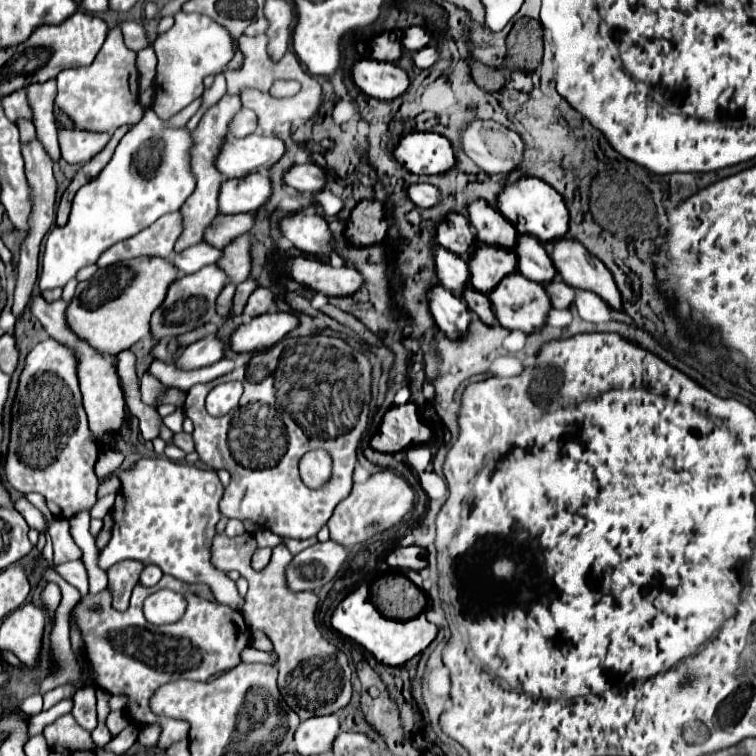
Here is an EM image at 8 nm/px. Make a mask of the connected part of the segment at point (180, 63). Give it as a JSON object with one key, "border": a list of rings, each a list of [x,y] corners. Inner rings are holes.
{"border":[[[182,9],[174,15],[174,25],[166,33],[158,35],[152,47],[158,57],[158,73],[154,79],[156,97],[152,109],[162,121],[170,119],[200,97],[204,93],[204,77],[210,73],[222,73],[232,55],[240,49],[238,39],[234,39],[226,27],[220,27],[220,23],[208,19],[206,15],[184,13]]]}

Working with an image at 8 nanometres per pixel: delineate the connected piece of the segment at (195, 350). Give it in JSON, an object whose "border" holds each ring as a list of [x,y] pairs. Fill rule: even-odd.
{"border":[[[208,337],[192,343],[188,349],[182,351],[176,367],[180,369],[200,369],[206,365],[214,365],[224,357],[226,343],[220,337]]]}

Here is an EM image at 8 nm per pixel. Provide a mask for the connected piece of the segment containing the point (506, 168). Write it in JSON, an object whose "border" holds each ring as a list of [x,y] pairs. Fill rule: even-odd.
{"border":[[[474,121],[464,131],[466,155],[488,175],[508,175],[524,161],[524,141],[496,121]]]}

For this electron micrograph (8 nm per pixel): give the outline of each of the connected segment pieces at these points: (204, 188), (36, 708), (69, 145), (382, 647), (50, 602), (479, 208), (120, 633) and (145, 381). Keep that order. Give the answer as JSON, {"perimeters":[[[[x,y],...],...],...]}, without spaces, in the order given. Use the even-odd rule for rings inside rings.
{"perimeters":[[[[224,95],[216,105],[212,105],[204,113],[204,117],[198,123],[196,131],[192,131],[192,137],[196,141],[194,151],[192,151],[192,171],[194,171],[198,183],[196,183],[194,193],[186,199],[184,207],[180,207],[180,211],[184,215],[184,233],[176,241],[174,253],[180,253],[180,251],[184,251],[184,249],[188,249],[188,247],[204,241],[206,229],[220,215],[220,209],[218,209],[218,193],[220,193],[220,183],[224,183],[224,175],[220,175],[220,171],[216,171],[216,155],[220,153],[220,147],[222,147],[224,139],[230,135],[230,121],[238,115],[240,109],[242,109],[240,97]]],[[[35,693],[19,703],[19,709],[28,716],[36,715],[42,711],[43,697],[40,693]]],[[[78,129],[58,131],[62,157],[68,163],[78,163],[78,165],[88,163],[92,155],[100,153],[108,143],[108,139],[110,135],[106,133],[90,133],[90,131],[78,131]]],[[[360,585],[356,591],[352,591],[336,607],[336,611],[332,615],[332,627],[336,631],[340,631],[342,635],[358,641],[384,665],[396,665],[396,667],[404,665],[412,657],[420,655],[438,635],[438,627],[434,623],[430,623],[424,613],[418,615],[416,619],[408,619],[408,621],[384,619],[384,615],[380,615],[376,611],[376,607],[372,607],[372,601],[368,601],[368,589],[364,589],[364,585]]],[[[48,582],[46,589],[42,591],[42,603],[44,603],[44,607],[46,607],[50,613],[56,611],[56,607],[58,607],[58,603],[60,603],[60,587],[58,587],[56,583]]],[[[476,201],[468,207],[470,213],[470,225],[476,229],[476,237],[482,243],[492,243],[492,247],[516,247],[518,235],[512,223],[504,219],[494,207],[490,207],[486,201]]],[[[164,575],[158,585],[148,589],[136,585],[130,599],[130,607],[124,613],[116,611],[110,605],[110,601],[112,597],[108,589],[104,589],[98,595],[86,595],[82,603],[74,609],[74,613],[78,615],[78,625],[84,635],[86,657],[98,675],[100,687],[104,687],[108,693],[124,693],[130,697],[130,703],[126,705],[126,715],[130,719],[134,719],[138,725],[150,725],[150,723],[162,725],[158,749],[164,751],[172,743],[188,739],[190,723],[180,719],[158,717],[150,709],[148,697],[152,697],[158,687],[170,681],[176,679],[208,681],[212,675],[230,671],[232,667],[240,665],[242,663],[240,653],[250,645],[252,631],[248,629],[242,613],[228,605],[216,603],[208,587],[190,585],[170,575]],[[160,589],[172,589],[186,597],[188,609],[178,623],[152,625],[146,621],[142,613],[142,603],[148,595]]],[[[148,369],[142,373],[142,381],[140,381],[140,389],[142,389],[142,401],[156,407],[156,397],[166,389],[154,375],[148,373]]]]}

